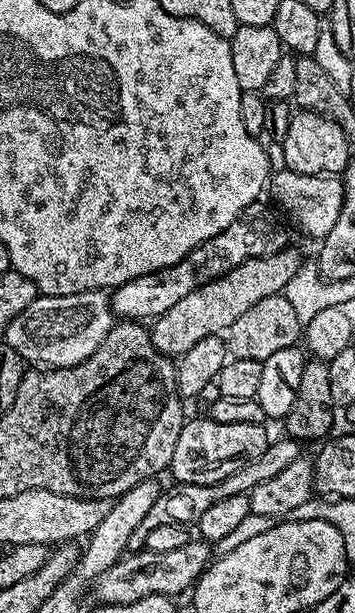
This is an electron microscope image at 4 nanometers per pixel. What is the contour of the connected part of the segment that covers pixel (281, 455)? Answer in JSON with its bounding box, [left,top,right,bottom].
[128,438,302,551]

